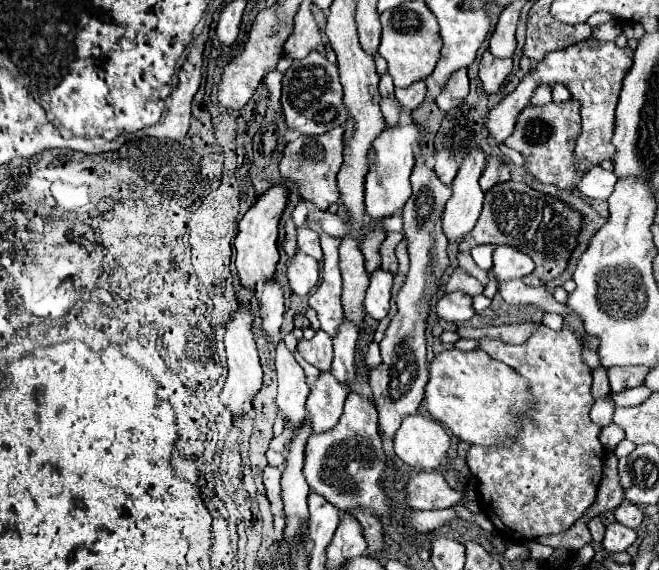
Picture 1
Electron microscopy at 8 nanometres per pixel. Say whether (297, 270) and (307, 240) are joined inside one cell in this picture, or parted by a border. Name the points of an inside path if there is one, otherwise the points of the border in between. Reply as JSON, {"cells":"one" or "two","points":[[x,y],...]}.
{"cells":"two","points":[[297,249],[304,251],[306,254],[309,254],[312,258],[315,258],[318,261]]}

